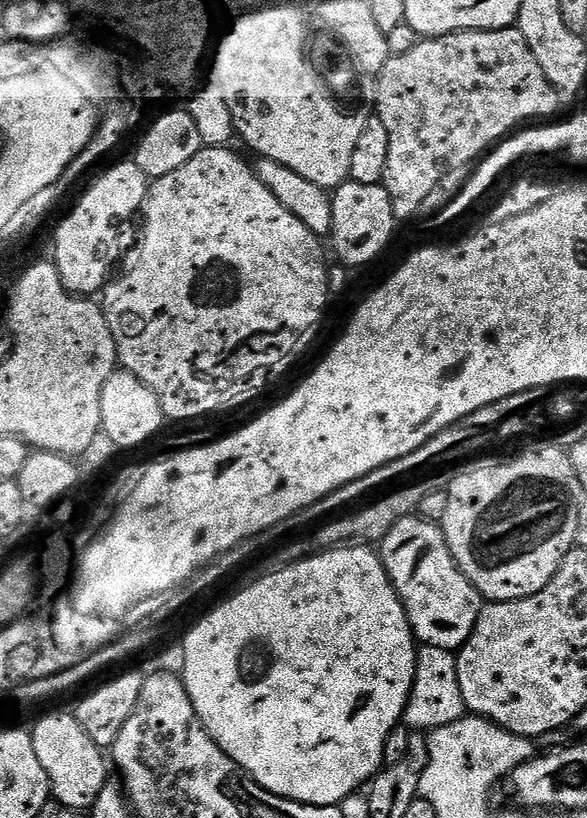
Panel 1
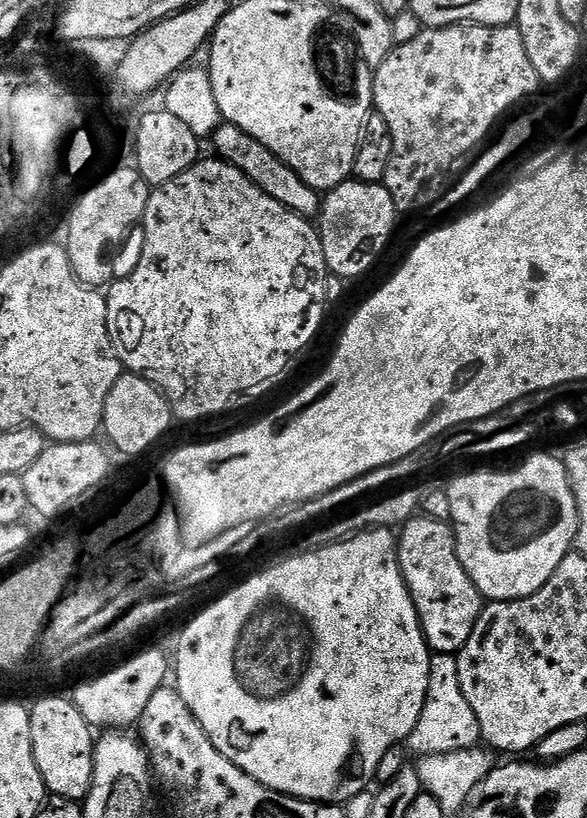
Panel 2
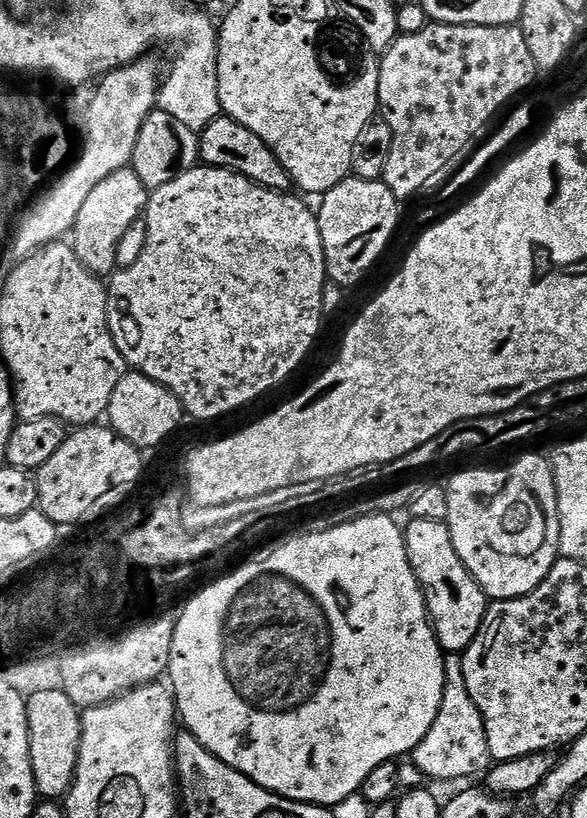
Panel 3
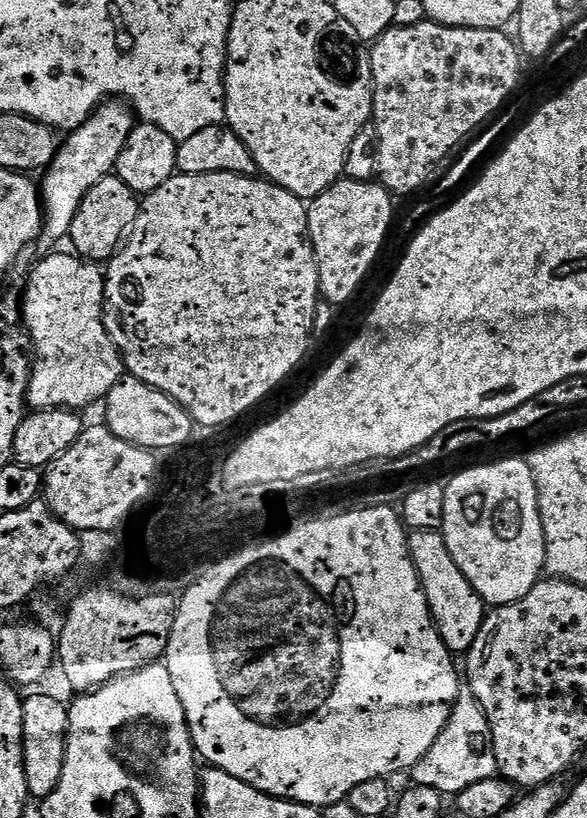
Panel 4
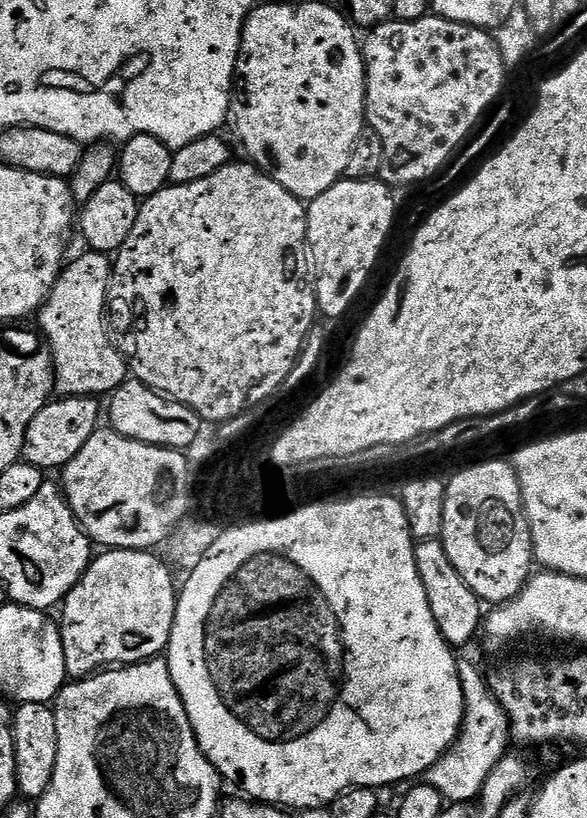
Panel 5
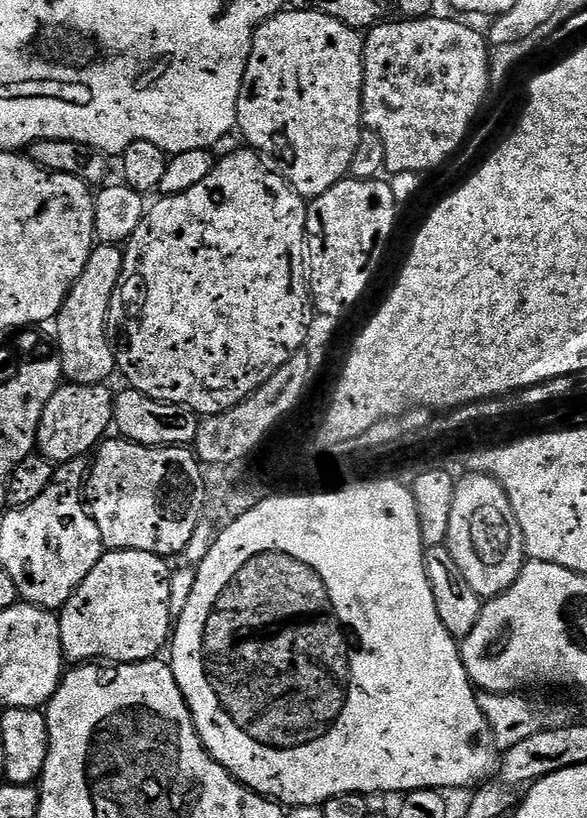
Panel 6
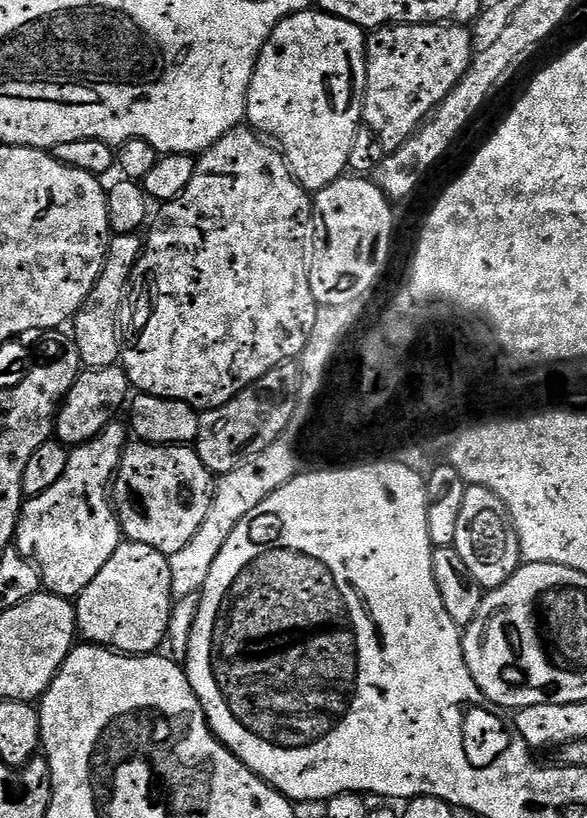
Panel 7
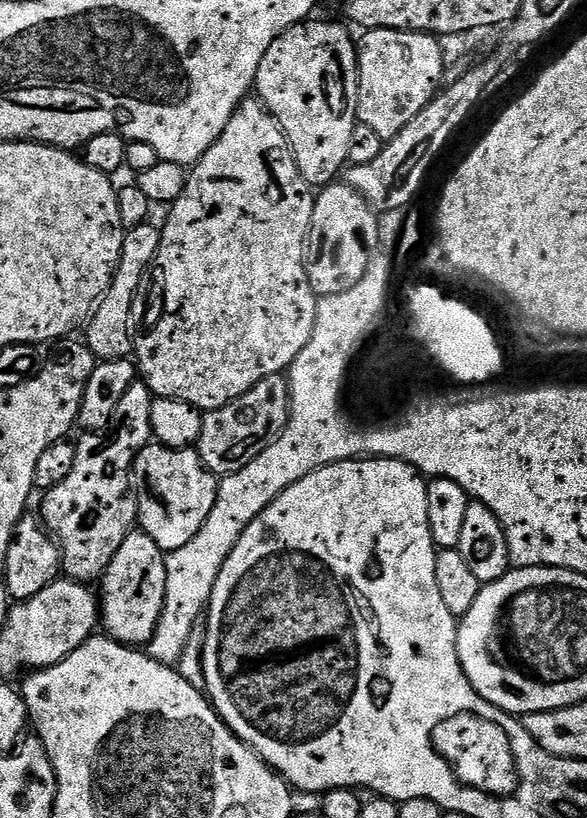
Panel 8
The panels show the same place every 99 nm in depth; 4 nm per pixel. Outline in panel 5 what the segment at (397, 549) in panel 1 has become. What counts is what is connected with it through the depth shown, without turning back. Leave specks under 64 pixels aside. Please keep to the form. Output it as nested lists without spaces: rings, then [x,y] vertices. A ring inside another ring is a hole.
[[[443,539],[422,540],[416,544],[416,565],[418,578],[422,578],[422,586],[426,586],[426,598],[430,602],[430,610],[434,614],[434,622],[438,622],[438,630],[442,630],[442,638],[456,650],[468,644],[482,628],[482,602],[466,586],[462,574],[454,570],[454,562],[450,562],[450,554],[446,554]]]

